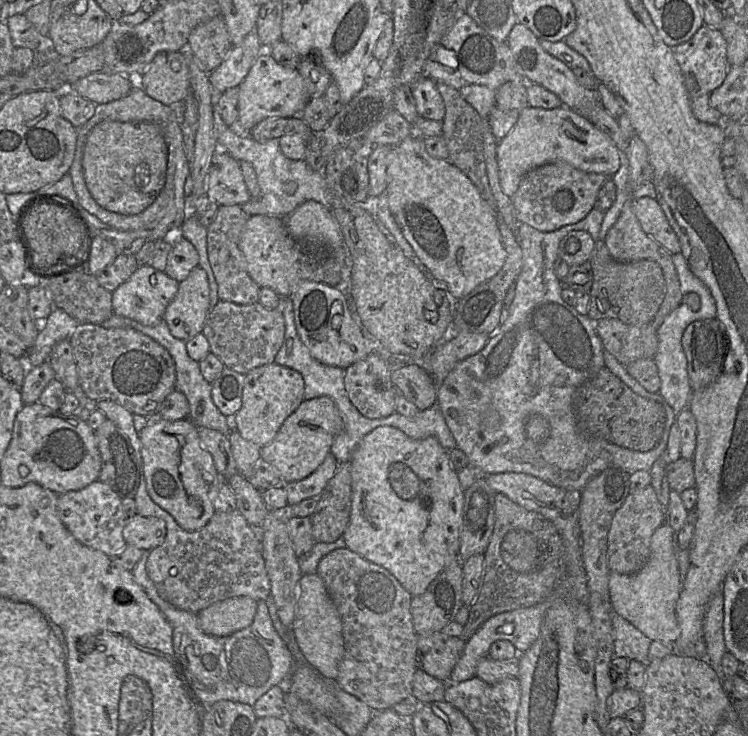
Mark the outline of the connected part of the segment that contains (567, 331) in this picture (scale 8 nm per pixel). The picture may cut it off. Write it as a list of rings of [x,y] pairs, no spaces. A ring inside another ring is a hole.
[[[592,208],[592,210],[587,214],[585,218],[580,220],[579,222],[575,224],[568,224],[565,225],[555,231],[551,232],[541,232],[538,231],[531,226],[527,224],[518,224],[518,228],[516,231],[516,235],[519,241],[519,245],[522,250],[523,254],[523,265],[521,272],[515,282],[515,296],[514,299],[509,307],[509,310],[506,314],[506,319],[501,323],[497,331],[489,335],[490,338],[488,342],[486,343],[485,347],[476,353],[475,355],[472,355],[461,362],[459,362],[446,376],[446,378],[437,384],[437,404],[441,409],[441,412],[443,414],[443,417],[445,419],[445,422],[447,426],[449,427],[455,442],[456,442],[456,448],[459,448],[462,450],[465,455],[467,456],[469,460],[469,465],[473,466],[476,468],[476,470],[481,473],[482,475],[485,475],[487,484],[489,487],[495,492],[495,493],[500,493],[505,496],[507,496],[510,500],[515,502],[516,504],[520,505],[521,507],[525,508],[526,510],[529,511],[534,511],[539,514],[541,514],[544,518],[546,518],[548,521],[553,523],[553,525],[556,527],[558,532],[561,535],[562,538],[562,543],[563,543],[563,548],[564,552],[566,554],[567,558],[567,568],[569,572],[569,578],[564,583],[562,586],[557,587],[551,596],[543,600],[542,602],[531,606],[531,607],[526,607],[526,608],[519,608],[515,609],[512,611],[507,611],[503,613],[496,614],[492,617],[490,617],[488,620],[486,620],[480,627],[479,629],[466,641],[465,648],[463,650],[463,653],[458,660],[456,666],[454,667],[452,674],[450,676],[449,681],[447,682],[448,684],[458,684],[460,682],[469,680],[473,677],[476,677],[476,669],[479,661],[488,656],[489,649],[493,643],[495,643],[498,640],[509,640],[513,645],[516,647],[517,651],[519,654],[524,653],[527,651],[532,644],[537,640],[537,638],[540,635],[541,631],[541,624],[543,622],[544,616],[546,611],[550,608],[550,606],[556,601],[557,599],[576,599],[578,601],[583,601],[586,603],[586,598],[588,596],[588,587],[587,587],[587,576],[584,570],[584,564],[583,564],[583,559],[582,559],[582,554],[581,554],[581,541],[580,541],[580,530],[579,530],[579,525],[578,525],[578,520],[577,520],[577,511],[575,512],[569,512],[570,509],[570,504],[566,503],[566,492],[567,491],[582,491],[582,489],[586,486],[588,481],[599,474],[600,472],[604,471],[607,468],[610,467],[617,467],[620,468],[624,471],[626,471],[628,474],[633,474],[634,472],[638,470],[646,470],[649,471],[653,465],[653,463],[659,458],[662,457],[669,438],[669,433],[671,426],[674,422],[676,422],[676,416],[677,413],[673,410],[672,407],[670,407],[665,399],[661,396],[659,392],[657,393],[650,393],[646,391],[631,375],[626,371],[625,366],[620,364],[617,360],[613,360],[613,362],[608,362],[608,364],[604,363],[604,357],[603,357],[603,352],[604,352],[604,347],[602,344],[601,339],[597,335],[595,331],[595,323],[587,317],[587,315],[581,315],[578,313],[575,308],[571,305],[568,305],[565,301],[563,301],[561,297],[561,291],[562,291],[562,285],[561,285],[561,280],[557,278],[554,272],[554,262],[558,258],[558,249],[559,249],[559,244],[560,241],[563,239],[563,237],[568,234],[570,231],[577,231],[577,230],[583,230],[586,231],[587,233],[590,234],[592,239],[594,241],[598,240],[598,235],[599,231],[601,228],[601,223],[604,217],[604,213],[601,211],[597,210],[596,208]],[[603,367],[607,367],[611,373],[613,373],[615,376],[617,376],[625,385],[627,385],[634,393],[636,393],[639,396],[642,396],[644,398],[656,401],[657,403],[661,404],[666,415],[666,421],[665,421],[665,427],[664,431],[662,434],[662,437],[659,441],[659,443],[651,450],[647,452],[640,452],[640,451],[634,451],[630,450],[621,446],[618,446],[616,444],[613,444],[607,440],[604,440],[599,437],[593,437],[589,434],[585,434],[585,431],[581,431],[578,429],[578,422],[577,422],[577,417],[574,411],[573,407],[573,397],[575,392],[583,385],[585,384],[588,380],[593,378]],[[533,414],[539,414],[543,416],[549,423],[550,425],[550,436],[547,438],[547,440],[544,443],[537,444],[527,438],[525,434],[525,423],[527,419],[533,415]],[[505,623],[512,623],[514,626],[512,634],[505,634],[502,633],[502,625]]]

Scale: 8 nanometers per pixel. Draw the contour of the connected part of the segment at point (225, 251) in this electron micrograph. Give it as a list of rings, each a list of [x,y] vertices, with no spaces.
[[[219,205],[215,218],[207,227],[207,252],[215,280],[218,296],[222,301],[236,304],[253,304],[259,301],[261,287],[247,271],[246,259],[239,248],[241,232],[249,215],[241,205]]]

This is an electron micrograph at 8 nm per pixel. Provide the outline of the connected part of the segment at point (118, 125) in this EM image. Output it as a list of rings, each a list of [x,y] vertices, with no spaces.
[[[102,121],[89,133],[82,166],[86,187],[103,209],[136,215],[154,202],[166,181],[167,145],[159,124],[150,121]]]

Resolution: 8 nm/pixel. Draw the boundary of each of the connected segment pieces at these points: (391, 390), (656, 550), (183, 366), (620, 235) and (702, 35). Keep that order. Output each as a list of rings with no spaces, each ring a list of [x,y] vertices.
[[[377,352],[369,353],[364,359],[345,369],[345,389],[350,401],[363,416],[380,419],[396,411],[395,401],[398,391],[392,382],[391,372],[389,364]]]
[[[664,522],[651,537],[650,556],[643,568],[633,574],[619,574],[611,571],[609,575],[612,609],[651,641],[660,641],[671,645],[680,635],[675,607],[682,587],[674,547],[674,534],[675,531],[672,527]]]
[[[164,319],[158,324],[152,326],[145,326],[135,320],[131,320],[129,324],[126,324],[126,327],[135,329],[149,336],[160,345],[162,345],[164,348],[166,348],[167,351],[170,353],[175,362],[176,369],[175,390],[183,393],[189,403],[190,412],[188,419],[191,420],[197,427],[206,427],[217,430],[222,434],[228,436],[230,432],[234,430],[232,425],[232,419],[224,416],[214,404],[211,396],[212,384],[207,382],[203,377],[200,371],[199,362],[193,360],[188,355],[186,341],[175,338],[170,333],[169,327]]]
[[[629,198],[624,203],[617,221],[608,230],[603,241],[611,257],[618,262],[633,262],[647,259],[655,261],[661,267],[665,280],[666,293],[663,302],[651,323],[653,327],[658,330],[664,319],[682,302],[680,282],[672,261],[672,254],[650,236],[645,234],[641,229],[634,212],[632,211],[632,198]]]
[[[703,25],[689,41],[671,47],[671,52],[682,71],[693,115],[701,122],[722,124],[724,117],[709,102],[711,93],[723,83],[731,67],[721,29]]]

